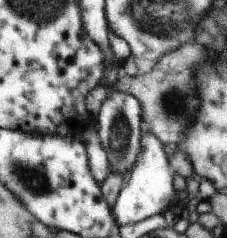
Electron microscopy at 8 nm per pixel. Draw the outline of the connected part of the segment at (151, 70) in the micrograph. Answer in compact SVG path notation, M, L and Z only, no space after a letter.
M186 41L186 45L182 45L182 49L176 48L166 52L155 63L143 67L138 75L130 77L120 72L110 85L98 85L94 91L88 93L86 107L88 107L92 116L97 118L102 103L112 93L119 92L134 96L141 107L142 129L147 129L146 132L153 133L154 137L162 142L162 145L166 145L166 143L176 144L176 151L170 159L170 165L174 166L175 173L184 178L188 176L195 177L193 166L190 165L189 158L185 156L179 145L185 129L190 128L196 115L196 109L198 109L196 87L194 87L194 81L192 81L192 65L196 65L198 61L202 61L208 55L210 55L208 51L204 55L204 47L200 47L192 41Z

